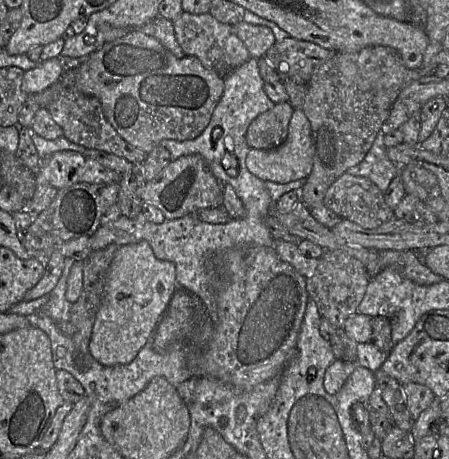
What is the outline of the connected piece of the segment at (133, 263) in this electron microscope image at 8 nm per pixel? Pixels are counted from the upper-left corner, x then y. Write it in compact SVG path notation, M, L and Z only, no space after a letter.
M141 241L120 246L106 274L103 300L96 316L89 343L89 351L93 358L104 366L131 363L146 345L151 335L154 335L158 321L177 288L175 264L156 258L148 242Z

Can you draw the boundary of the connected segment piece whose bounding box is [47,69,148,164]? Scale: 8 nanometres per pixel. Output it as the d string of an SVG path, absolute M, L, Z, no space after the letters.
M65 69L58 81L57 97L47 106L53 120L63 129L64 137L88 149L112 153L133 164L143 164L147 153L124 140L107 120L100 101L83 94L74 85L74 69Z

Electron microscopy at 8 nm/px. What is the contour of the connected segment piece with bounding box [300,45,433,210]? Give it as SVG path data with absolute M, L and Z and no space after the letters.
M381 45L368 46L354 53L335 53L332 58L315 68L301 107L311 124L312 135L313 167L300 190L300 198L309 210L322 205L328 188L348 169L365 158L378 132L386 127L390 109L399 92L425 75L433 74L405 67L395 50Z

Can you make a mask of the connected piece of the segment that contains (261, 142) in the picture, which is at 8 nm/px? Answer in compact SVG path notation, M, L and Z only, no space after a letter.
M282 102L258 115L246 132L250 149L270 150L281 146L287 139L294 110L288 102Z

